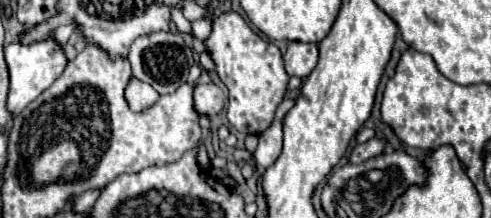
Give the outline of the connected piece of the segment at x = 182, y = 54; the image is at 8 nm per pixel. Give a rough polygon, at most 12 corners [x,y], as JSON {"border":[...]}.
{"border":[[182,33],[138,37],[128,53],[136,79],[160,95],[194,65]]}

